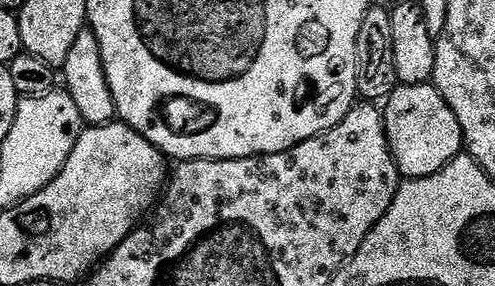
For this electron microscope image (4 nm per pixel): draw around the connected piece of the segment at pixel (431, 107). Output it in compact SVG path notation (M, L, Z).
M428 82L417 86L399 84L387 97L382 114L385 122L385 134L395 164L399 168L400 177L420 180L426 176L437 174L446 164L453 162L453 158L457 158L464 151L461 122L457 122L457 114L453 114L453 110L449 110L449 102L445 102L445 98L441 98L434 83Z

